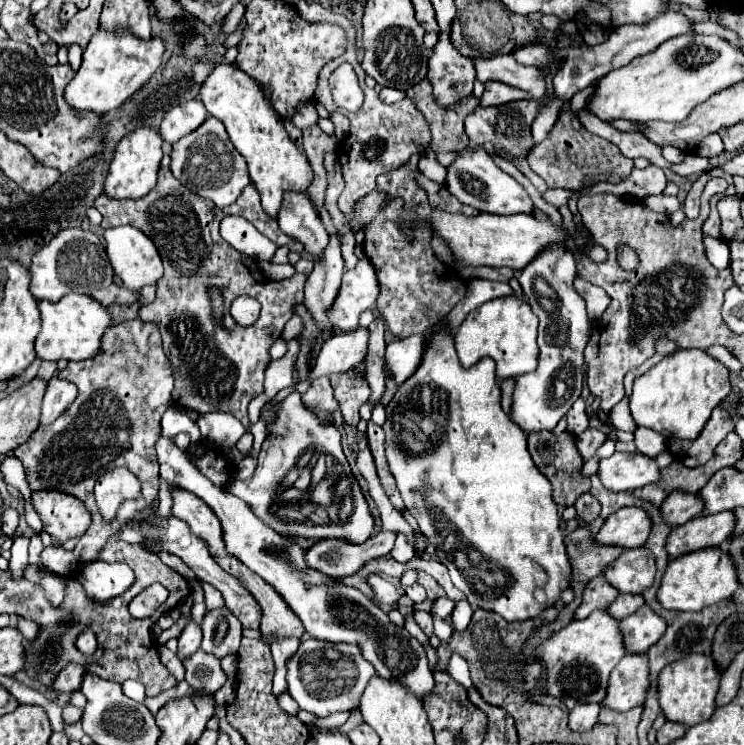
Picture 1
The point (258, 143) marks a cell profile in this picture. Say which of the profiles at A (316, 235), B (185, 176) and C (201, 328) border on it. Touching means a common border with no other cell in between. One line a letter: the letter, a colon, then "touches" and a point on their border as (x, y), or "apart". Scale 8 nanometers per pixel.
A: touches (283, 197)
B: touches (233, 144)
C: touches (260, 201)

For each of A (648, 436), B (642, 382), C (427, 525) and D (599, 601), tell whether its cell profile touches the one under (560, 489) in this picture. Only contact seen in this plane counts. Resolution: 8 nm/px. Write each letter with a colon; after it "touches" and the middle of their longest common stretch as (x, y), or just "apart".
A: apart
B: apart
C: touches (539, 470)
D: apart

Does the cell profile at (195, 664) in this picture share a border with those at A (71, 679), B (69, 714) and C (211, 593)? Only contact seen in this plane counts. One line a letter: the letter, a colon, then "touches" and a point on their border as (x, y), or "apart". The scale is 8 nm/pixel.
A: apart
B: apart
C: apart

